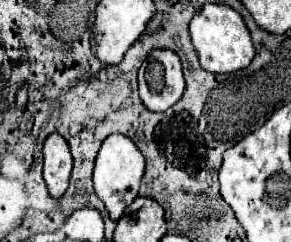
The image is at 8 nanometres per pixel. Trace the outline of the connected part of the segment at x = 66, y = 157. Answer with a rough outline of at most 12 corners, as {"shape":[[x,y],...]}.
{"shape":[[60,133],[44,143],[44,181],[54,199],[68,189],[72,155]]}

